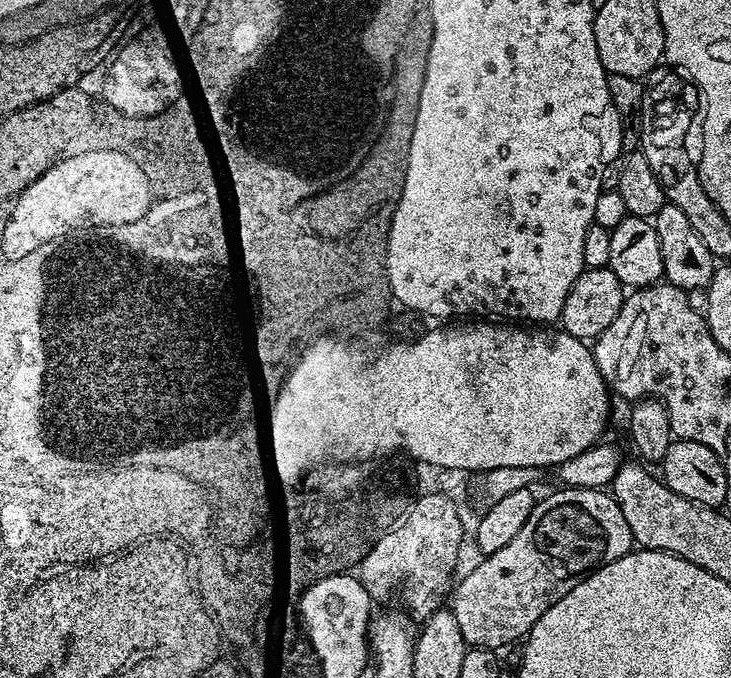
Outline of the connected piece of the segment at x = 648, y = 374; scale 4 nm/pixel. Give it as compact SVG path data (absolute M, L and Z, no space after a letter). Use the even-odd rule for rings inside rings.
M636 290L631 291L623 302L623 310L610 326L598 336L593 345L593 356L599 372L609 389L628 400L636 402L648 395L656 395L667 412L672 411L672 360L660 360L660 348L648 340L648 316L652 304L640 304Z

